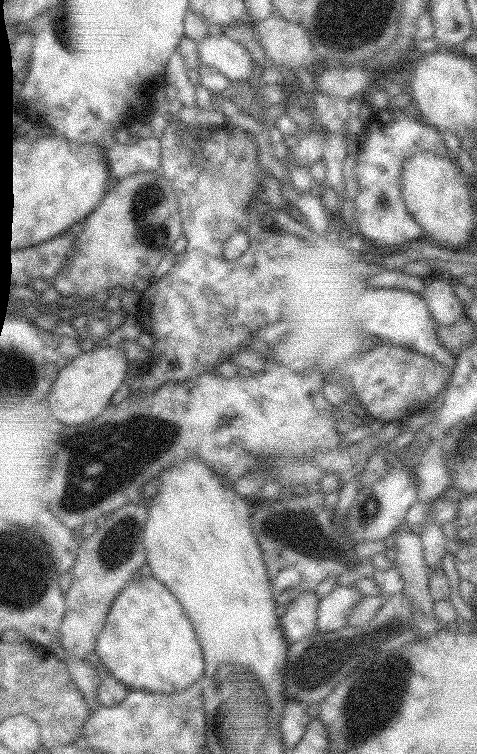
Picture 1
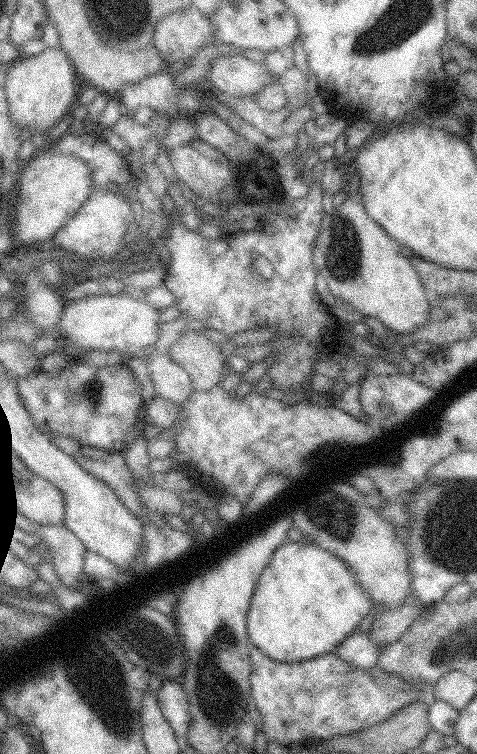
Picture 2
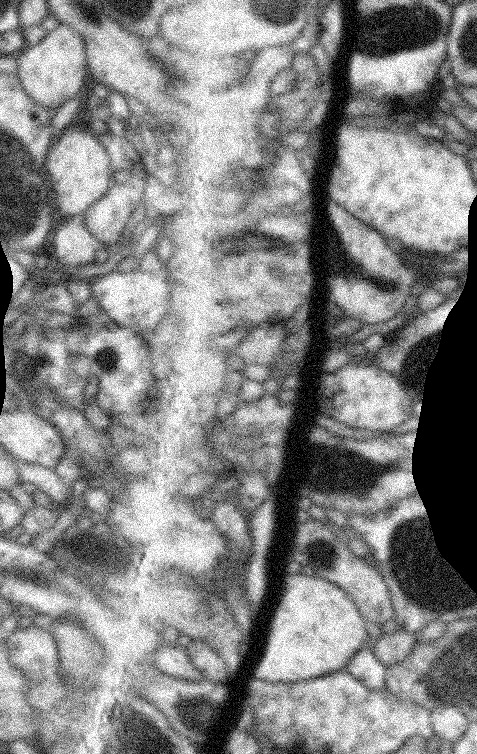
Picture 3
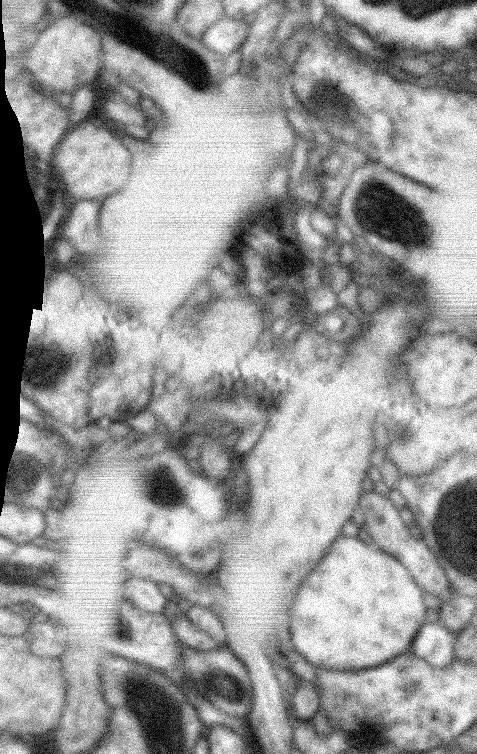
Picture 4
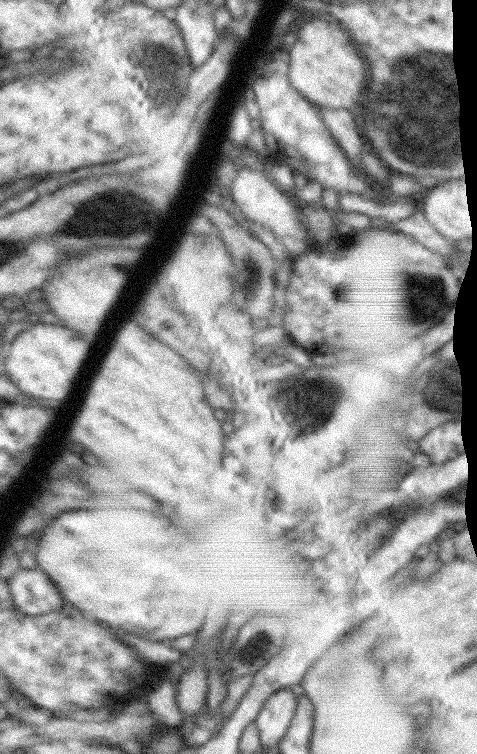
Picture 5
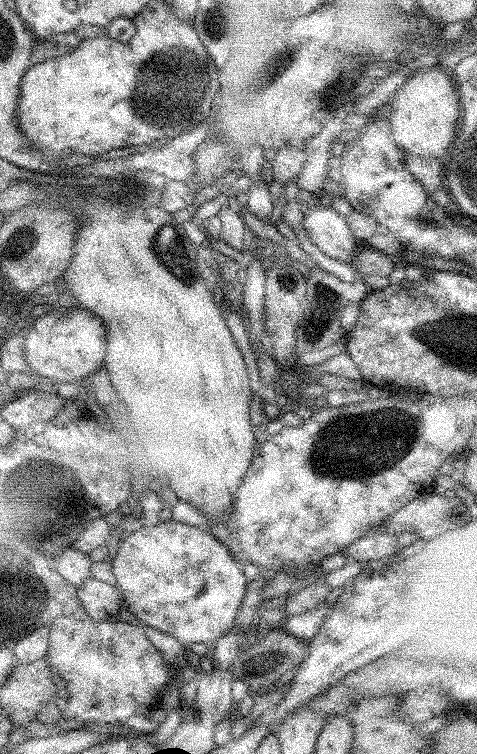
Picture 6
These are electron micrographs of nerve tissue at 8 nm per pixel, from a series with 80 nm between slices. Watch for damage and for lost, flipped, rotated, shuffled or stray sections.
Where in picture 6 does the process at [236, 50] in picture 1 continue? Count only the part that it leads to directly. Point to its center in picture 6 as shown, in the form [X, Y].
[277, 1]

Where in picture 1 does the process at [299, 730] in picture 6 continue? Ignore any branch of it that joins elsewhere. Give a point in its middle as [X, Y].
[293, 724]

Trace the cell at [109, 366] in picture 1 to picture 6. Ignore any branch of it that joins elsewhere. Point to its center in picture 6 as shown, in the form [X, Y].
[63, 347]

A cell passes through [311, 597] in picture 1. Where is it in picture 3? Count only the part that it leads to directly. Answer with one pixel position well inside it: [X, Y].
[204, 657]

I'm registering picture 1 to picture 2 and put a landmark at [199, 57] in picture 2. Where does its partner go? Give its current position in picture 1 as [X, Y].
[274, 56]

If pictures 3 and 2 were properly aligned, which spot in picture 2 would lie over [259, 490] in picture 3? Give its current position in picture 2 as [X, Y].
[238, 489]

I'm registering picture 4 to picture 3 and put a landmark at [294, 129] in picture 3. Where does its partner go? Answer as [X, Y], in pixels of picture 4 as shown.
[290, 77]

